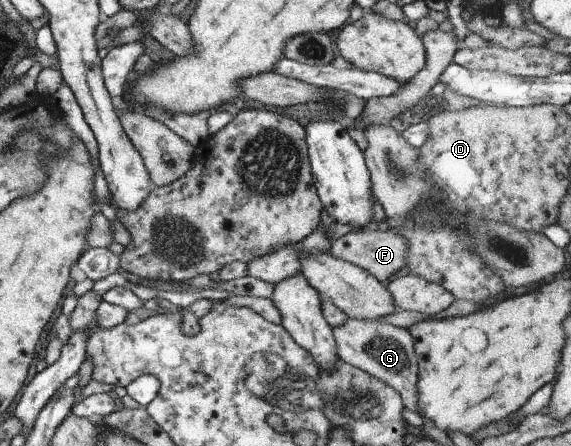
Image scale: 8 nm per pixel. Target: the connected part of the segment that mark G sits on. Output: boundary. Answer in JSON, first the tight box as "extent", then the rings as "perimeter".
{"extent":[331,318,422,415],"perimeter":[[[347,318],[340,327],[331,328],[339,359],[354,367],[360,367],[362,371],[386,382],[399,393],[406,408],[422,415],[418,409],[419,365],[414,339],[407,328],[396,327],[378,320],[362,321],[356,318]]]}

